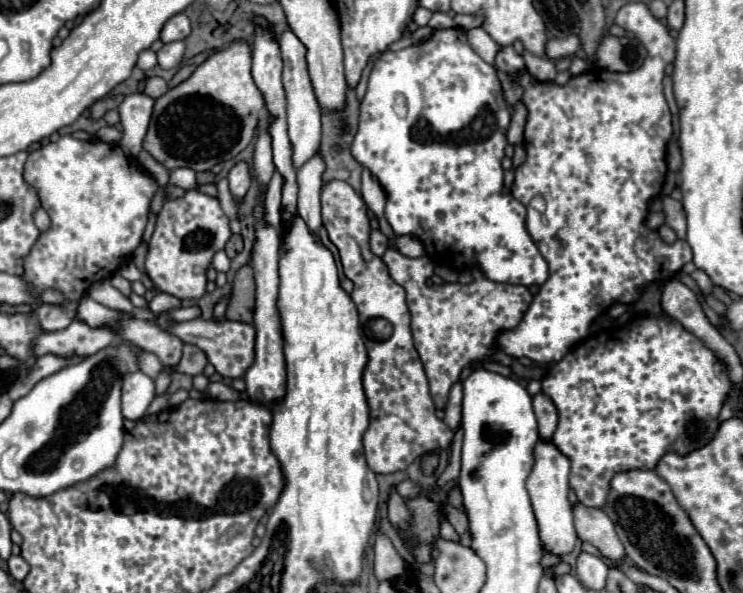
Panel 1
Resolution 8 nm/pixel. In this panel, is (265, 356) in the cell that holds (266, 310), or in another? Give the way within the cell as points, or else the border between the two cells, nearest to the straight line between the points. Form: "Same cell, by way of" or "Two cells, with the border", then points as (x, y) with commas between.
Same cell, by way of (262, 343)

